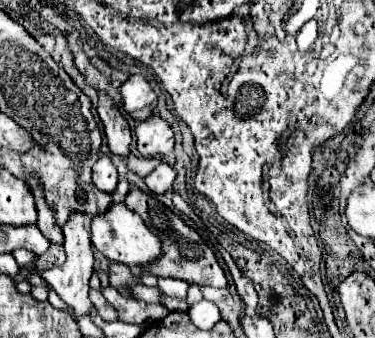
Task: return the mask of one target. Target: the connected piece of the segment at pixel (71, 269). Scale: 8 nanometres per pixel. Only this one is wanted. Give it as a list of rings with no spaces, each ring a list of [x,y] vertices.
[[[71,213],[69,221],[63,225],[63,235],[65,235],[65,253],[67,261],[59,269],[47,269],[41,273],[41,277],[57,291],[57,295],[73,309],[75,315],[91,315],[95,307],[91,305],[89,299],[89,279],[93,275],[93,251],[91,251],[91,233],[85,227],[85,213]]]

